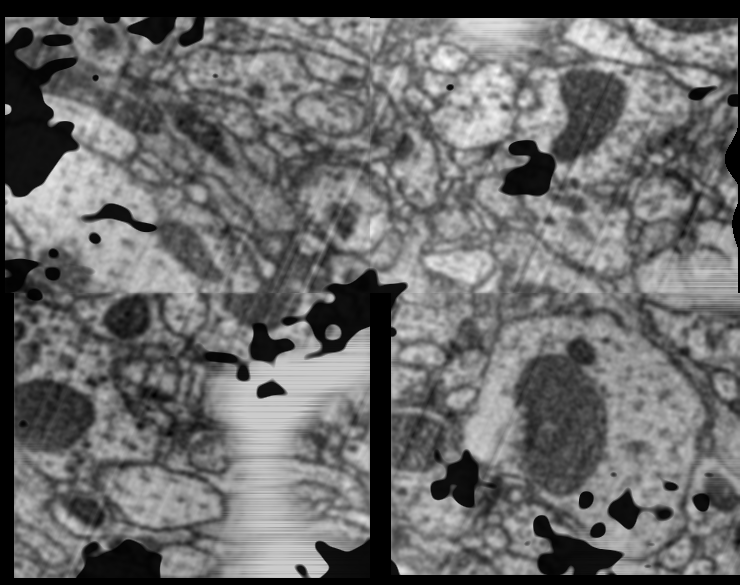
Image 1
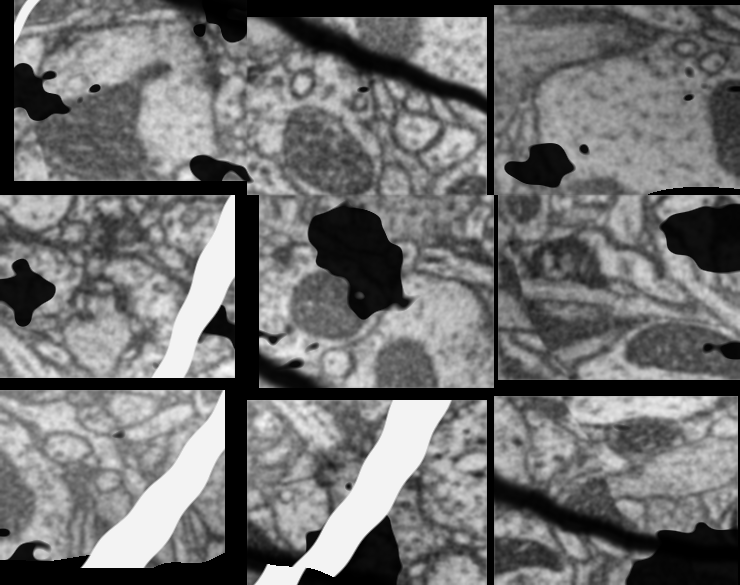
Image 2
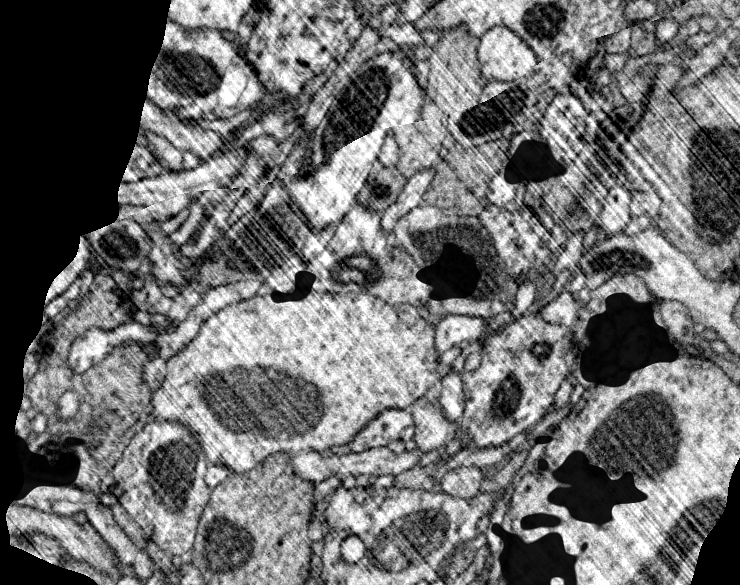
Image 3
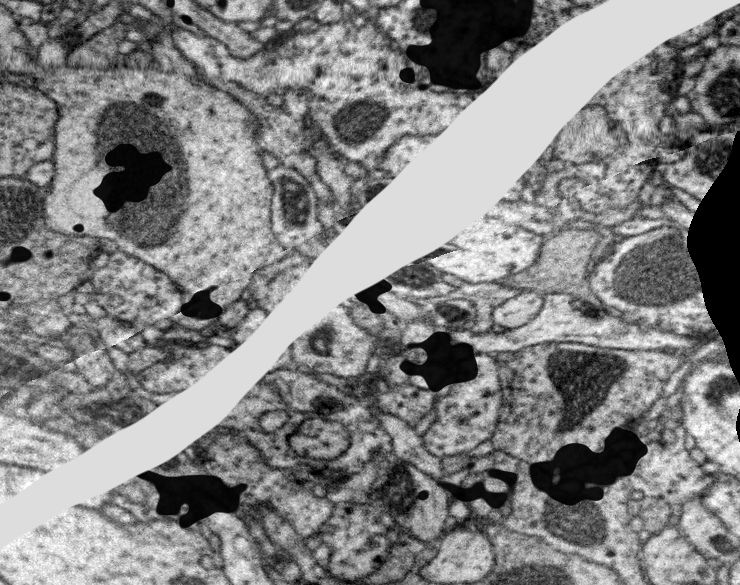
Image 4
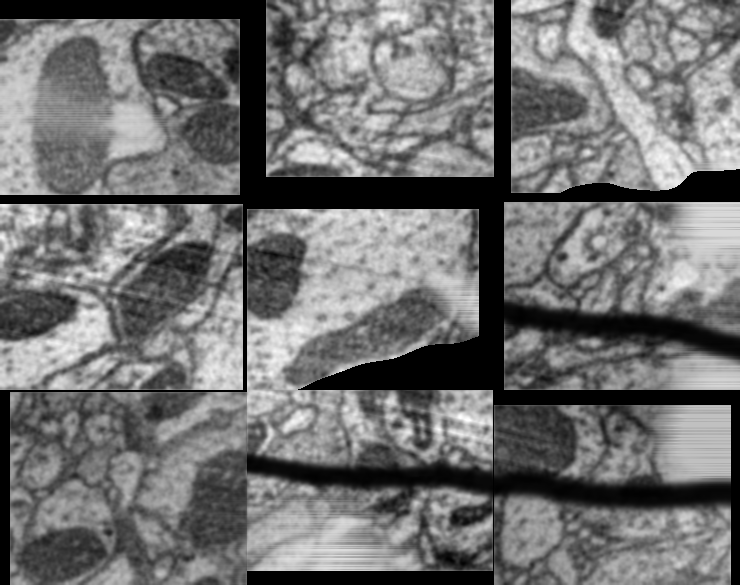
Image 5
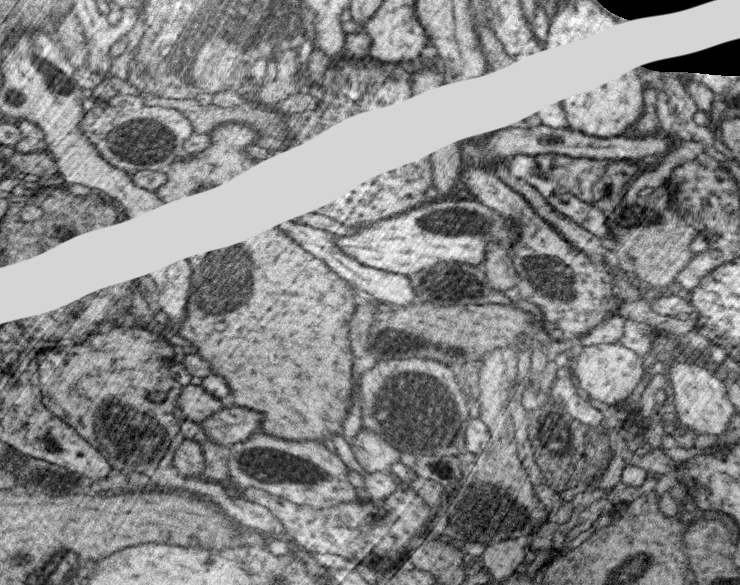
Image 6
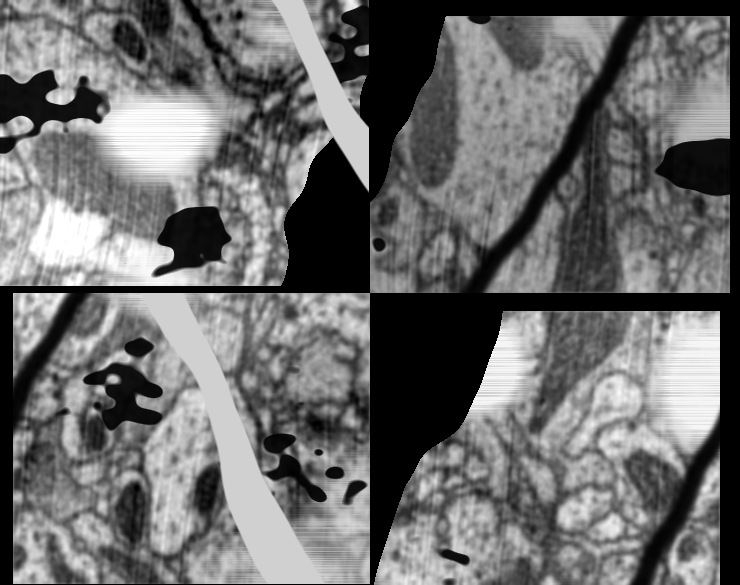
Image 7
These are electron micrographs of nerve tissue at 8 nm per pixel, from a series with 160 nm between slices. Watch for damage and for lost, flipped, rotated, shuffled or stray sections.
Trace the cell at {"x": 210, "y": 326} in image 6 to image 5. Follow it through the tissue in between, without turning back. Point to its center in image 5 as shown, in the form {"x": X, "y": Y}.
{"x": 55, "y": 111}

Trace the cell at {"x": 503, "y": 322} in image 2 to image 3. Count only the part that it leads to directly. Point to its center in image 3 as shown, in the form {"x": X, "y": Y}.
{"x": 283, "y": 281}

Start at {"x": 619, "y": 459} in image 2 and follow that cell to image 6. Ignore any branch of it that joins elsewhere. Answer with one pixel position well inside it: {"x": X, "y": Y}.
{"x": 393, "y": 289}

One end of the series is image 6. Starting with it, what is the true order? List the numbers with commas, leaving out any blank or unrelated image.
6, 2, 3, 5, 7, 4, 1

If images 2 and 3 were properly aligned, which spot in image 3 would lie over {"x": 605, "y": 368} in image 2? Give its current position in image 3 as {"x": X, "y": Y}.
{"x": 302, "y": 222}

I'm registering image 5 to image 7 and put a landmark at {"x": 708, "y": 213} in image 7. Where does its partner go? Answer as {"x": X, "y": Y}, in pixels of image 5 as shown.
{"x": 637, "y": 216}

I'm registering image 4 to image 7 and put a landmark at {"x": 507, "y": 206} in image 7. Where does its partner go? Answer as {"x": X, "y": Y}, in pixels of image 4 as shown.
{"x": 44, "y": 554}

